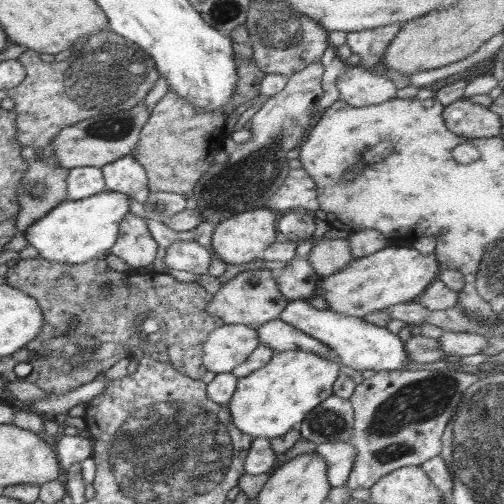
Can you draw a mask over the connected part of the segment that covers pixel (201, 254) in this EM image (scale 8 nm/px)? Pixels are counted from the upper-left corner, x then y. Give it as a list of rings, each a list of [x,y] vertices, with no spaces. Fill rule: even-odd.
[[[178,240],[166,247],[164,263],[168,269],[206,275],[212,262],[209,250],[192,240]]]

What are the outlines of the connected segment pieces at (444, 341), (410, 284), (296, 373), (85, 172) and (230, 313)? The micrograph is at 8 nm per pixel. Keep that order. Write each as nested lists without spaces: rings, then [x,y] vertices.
[[[446,330],[437,339],[437,344],[446,352],[446,355],[462,357],[482,352],[482,349],[488,347],[489,342],[487,334],[478,335]]]
[[[411,243],[391,244],[375,254],[355,259],[337,274],[321,278],[316,294],[324,296],[329,304],[328,309],[334,312],[363,317],[375,310],[387,310],[392,305],[414,301],[430,282],[437,279],[441,269],[435,252],[424,255]]]
[[[296,349],[274,353],[262,368],[237,378],[236,390],[227,405],[234,425],[253,437],[281,437],[297,427],[314,407],[334,395],[332,388],[338,370],[340,365],[336,359],[324,359],[312,351]]]
[[[95,166],[69,169],[66,184],[65,201],[83,200],[108,190],[102,169]]]
[[[253,268],[222,284],[205,309],[208,313],[220,317],[224,324],[244,325],[257,330],[262,324],[278,318],[289,301],[280,292],[274,272]]]

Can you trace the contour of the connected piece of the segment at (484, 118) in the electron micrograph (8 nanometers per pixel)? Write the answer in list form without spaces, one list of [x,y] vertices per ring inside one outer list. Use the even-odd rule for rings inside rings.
[[[460,98],[445,106],[443,118],[450,132],[467,139],[500,137],[502,134],[498,114],[469,99]]]

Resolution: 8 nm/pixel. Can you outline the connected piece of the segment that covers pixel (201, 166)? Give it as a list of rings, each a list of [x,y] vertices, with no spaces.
[[[235,55],[234,61],[236,61],[236,71],[238,71],[238,84],[232,100],[226,106],[222,106],[218,110],[212,110],[212,112],[204,112],[204,110],[196,108],[194,104],[186,102],[184,98],[180,98],[176,92],[172,92],[170,89],[151,108],[150,116],[148,116],[148,120],[146,120],[146,124],[142,127],[142,132],[140,132],[138,144],[136,144],[136,148],[131,153],[132,158],[136,162],[139,162],[146,171],[149,191],[174,192],[182,194],[187,199],[191,198],[194,185],[196,185],[198,179],[215,163],[216,154],[224,150],[223,142],[226,136],[228,136],[224,126],[228,116],[230,116],[235,108],[248,100],[256,99],[261,94],[260,84],[265,77],[265,72],[262,72],[257,67],[252,58],[242,58]]]

